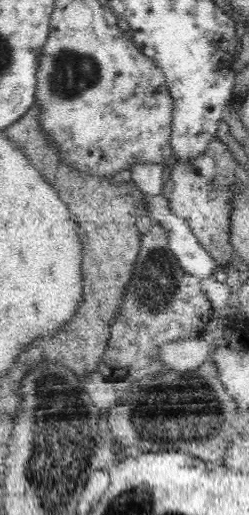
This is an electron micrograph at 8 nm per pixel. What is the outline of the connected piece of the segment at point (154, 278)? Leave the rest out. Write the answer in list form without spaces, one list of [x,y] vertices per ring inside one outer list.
[[[153,222],[150,230],[141,235],[141,247],[134,262],[127,291],[121,300],[119,315],[111,324],[106,348],[97,366],[97,370],[107,381],[127,380],[133,383],[148,374],[154,374],[164,366],[159,353],[163,344],[203,335],[213,314],[212,305],[201,289],[201,280],[180,268],[174,253],[170,250],[168,231],[161,224]]]

